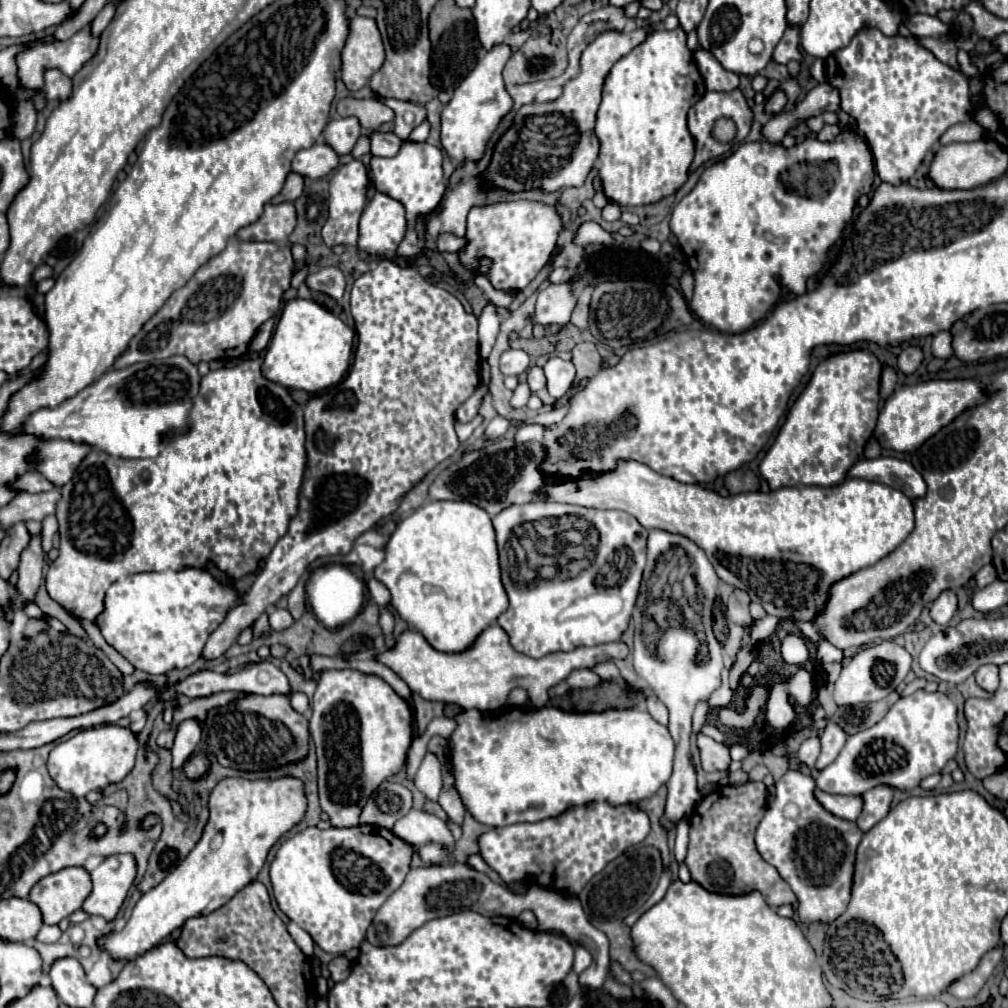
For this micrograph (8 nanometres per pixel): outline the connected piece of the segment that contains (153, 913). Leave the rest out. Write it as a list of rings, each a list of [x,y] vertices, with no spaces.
[[[296,776],[246,780],[224,778],[208,798],[210,818],[194,850],[158,886],[142,894],[130,920],[118,934],[108,934],[98,944],[116,960],[134,960],[178,930],[192,916],[206,916],[224,906],[238,890],[252,882],[264,868],[270,848],[306,816],[308,800],[304,782]]]

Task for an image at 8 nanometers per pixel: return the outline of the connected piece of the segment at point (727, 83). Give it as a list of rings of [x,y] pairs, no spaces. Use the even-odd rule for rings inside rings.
[[[702,46],[696,48],[694,52],[694,60],[700,68],[700,74],[706,80],[706,88],[708,90],[718,90],[718,92],[730,92],[734,88],[738,88],[738,74],[728,72],[722,68],[722,64]]]

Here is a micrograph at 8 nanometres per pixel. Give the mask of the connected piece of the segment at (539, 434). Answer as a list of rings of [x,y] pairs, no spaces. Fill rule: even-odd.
[[[526,424],[516,432],[514,438],[516,438],[516,442],[530,442],[530,440],[540,442],[544,438],[544,432],[546,432],[546,426],[542,426],[542,424]]]

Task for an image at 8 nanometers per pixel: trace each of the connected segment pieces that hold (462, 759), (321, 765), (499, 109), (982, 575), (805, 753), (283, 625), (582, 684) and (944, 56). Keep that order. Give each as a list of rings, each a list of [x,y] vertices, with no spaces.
[[[554,706],[548,708],[540,708],[540,710],[520,710],[520,708],[512,708],[502,712],[500,716],[488,716],[482,714],[480,710],[462,710],[454,716],[458,728],[452,732],[450,742],[450,766],[452,766],[452,776],[454,776],[454,788],[462,800],[462,804],[466,806],[468,814],[486,826],[506,826],[506,824],[516,824],[516,822],[538,822],[550,816],[558,816],[562,814],[568,806],[574,804],[588,804],[594,800],[608,800],[610,804],[626,804],[626,802],[640,802],[644,798],[650,798],[660,786],[664,786],[672,774],[672,758],[674,758],[674,740],[670,736],[670,732],[666,730],[666,726],[658,724],[648,712],[638,710],[638,708],[610,708],[604,712],[566,712]]]
[[[324,670],[312,698],[310,734],[318,756],[320,806],[330,816],[332,826],[356,826],[370,794],[386,778],[404,768],[406,752],[412,742],[412,712],[410,706],[380,676],[368,676],[358,670]]]
[[[508,42],[494,44],[490,50],[481,50],[476,68],[460,82],[454,90],[452,100],[442,110],[442,146],[450,158],[458,164],[468,160],[478,160],[488,142],[490,132],[498,126],[498,120],[512,108],[512,98],[508,96],[502,82],[502,68],[512,56]]]
[[[988,564],[988,566],[984,566],[984,568],[980,568],[980,570],[976,572],[974,580],[976,580],[976,586],[978,586],[978,588],[984,588],[984,586],[988,586],[990,582],[994,582],[994,580],[996,580],[994,568],[992,568],[990,564]]]
[[[812,736],[812,738],[808,738],[808,740],[804,740],[804,742],[800,744],[798,760],[800,760],[802,764],[806,764],[808,768],[812,768],[812,766],[816,764],[818,754],[820,754],[820,742],[818,742],[816,736]]]
[[[272,610],[269,614],[269,624],[272,629],[277,631],[286,630],[288,626],[292,626],[292,616],[288,610]]]
[[[582,668],[582,670],[574,670],[566,682],[572,686],[572,688],[590,688],[590,686],[596,686],[600,682],[600,678],[588,670],[588,668]]]
[[[923,37],[919,38],[919,44],[931,51],[941,62],[960,71],[960,66],[957,61],[958,48],[954,42],[941,41],[932,37]]]

